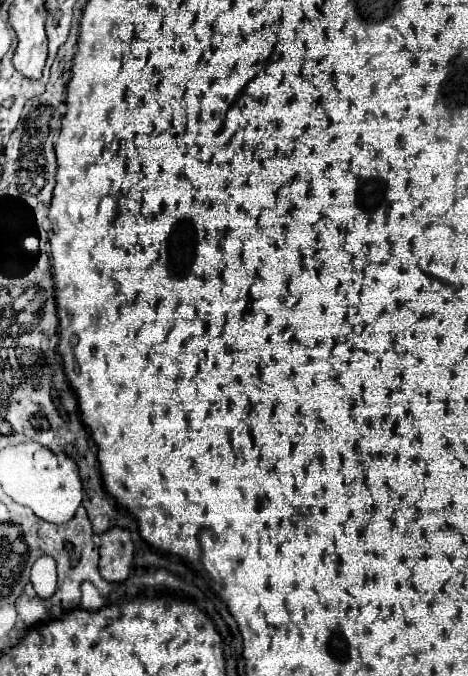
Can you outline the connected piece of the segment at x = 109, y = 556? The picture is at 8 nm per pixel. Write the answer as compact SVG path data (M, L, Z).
M113 526L101 534L99 570L109 582L123 582L133 560L133 542L127 528Z

